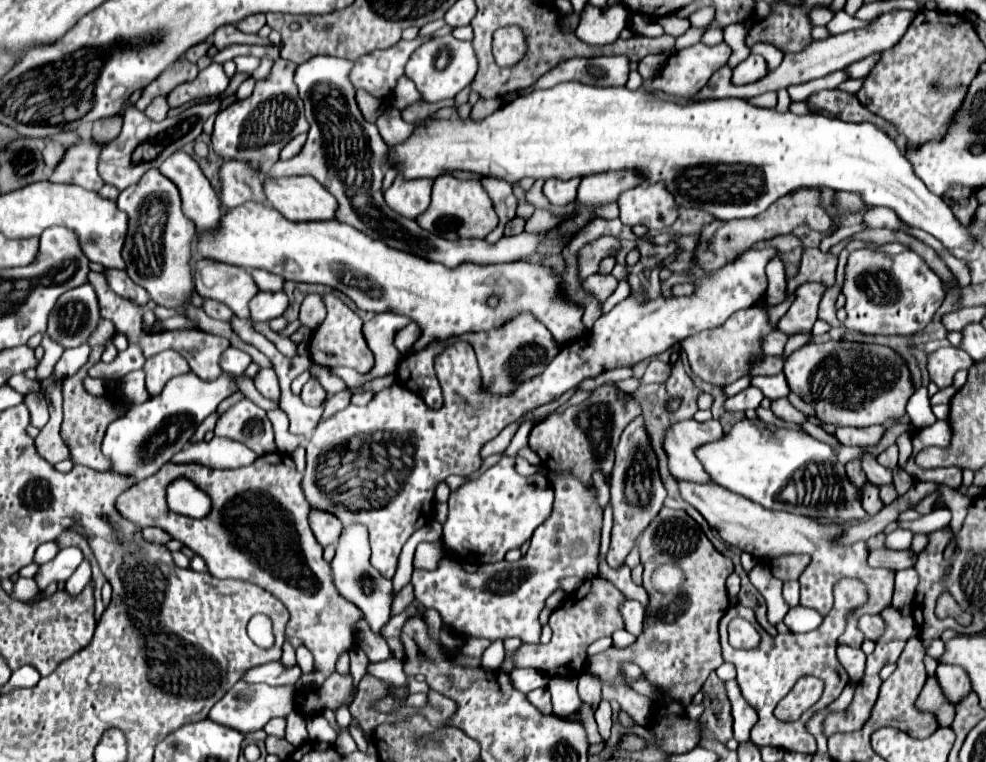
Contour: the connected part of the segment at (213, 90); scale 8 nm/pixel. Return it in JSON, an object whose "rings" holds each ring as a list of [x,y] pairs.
{"rings":[[[210,64],[206,70],[202,70],[196,76],[196,80],[174,88],[168,94],[168,106],[178,108],[178,106],[192,102],[192,100],[220,96],[228,88],[228,82],[230,82],[230,78],[224,74],[222,64]]]}

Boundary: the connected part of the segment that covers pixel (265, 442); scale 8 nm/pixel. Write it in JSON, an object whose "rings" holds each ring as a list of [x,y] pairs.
{"rings":[[[250,398],[228,408],[216,424],[216,436],[224,436],[246,444],[258,456],[270,454],[274,446],[274,430],[262,408],[258,408]]]}

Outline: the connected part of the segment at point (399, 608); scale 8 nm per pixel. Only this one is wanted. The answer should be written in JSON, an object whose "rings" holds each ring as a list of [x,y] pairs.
{"rings":[[[408,583],[395,596],[391,608],[391,617],[401,613],[414,600],[413,586]]]}

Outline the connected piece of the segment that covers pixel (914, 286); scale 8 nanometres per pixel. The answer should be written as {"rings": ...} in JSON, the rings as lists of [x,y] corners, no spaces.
{"rings":[[[862,248],[850,254],[846,264],[846,280],[842,288],[846,296],[846,320],[848,330],[862,334],[914,334],[926,328],[934,312],[944,300],[942,280],[926,266],[926,262],[914,252],[902,252],[898,256],[882,256],[872,248]]]}

